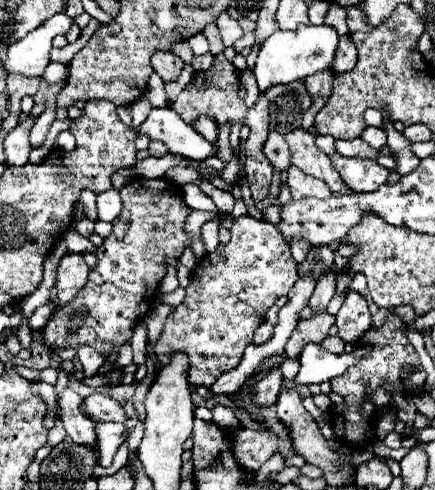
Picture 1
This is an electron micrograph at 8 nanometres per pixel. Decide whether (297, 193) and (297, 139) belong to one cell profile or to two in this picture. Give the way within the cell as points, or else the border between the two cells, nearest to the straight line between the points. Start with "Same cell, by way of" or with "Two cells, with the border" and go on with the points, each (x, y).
Two cells, with the border (293, 165), (297, 166), (304, 174), (324, 180), (330, 187), (332, 195)

